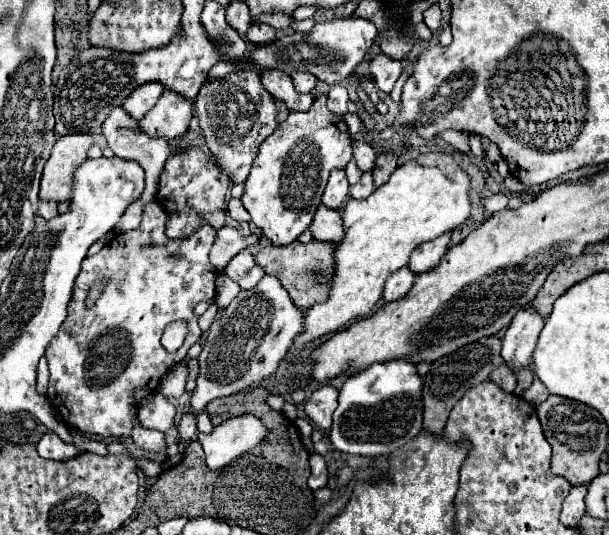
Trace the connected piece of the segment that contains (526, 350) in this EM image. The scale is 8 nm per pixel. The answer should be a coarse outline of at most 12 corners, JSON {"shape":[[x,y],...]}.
{"shape":[[534,308],[516,312],[502,338],[510,366],[530,366],[544,320]]}

